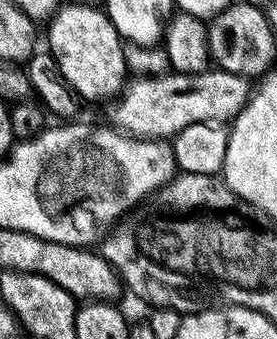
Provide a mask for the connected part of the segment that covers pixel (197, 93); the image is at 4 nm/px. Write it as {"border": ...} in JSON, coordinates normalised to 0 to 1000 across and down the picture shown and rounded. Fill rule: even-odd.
{"border":[[[744,204],[700,221],[513,221],[455,242],[433,280],[390,307],[390,360],[426,386],[502,410],[606,413],[711,360],[838,357],[884,319],[906,277],[903,236],[881,221],[794,204]]]}

